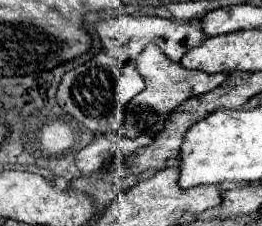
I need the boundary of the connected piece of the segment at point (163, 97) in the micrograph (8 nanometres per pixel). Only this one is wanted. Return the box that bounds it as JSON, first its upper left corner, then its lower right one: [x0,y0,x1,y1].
[124,45,226,137]

